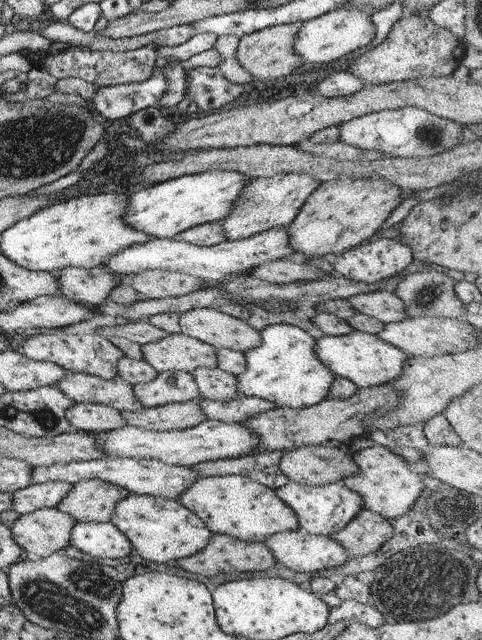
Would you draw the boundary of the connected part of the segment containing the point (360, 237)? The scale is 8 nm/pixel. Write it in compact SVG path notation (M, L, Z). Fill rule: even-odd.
M341 177L332 181L321 182L311 196L300 208L299 214L287 227L289 242L296 252L304 252L309 258L324 257L325 254L339 255L357 244L364 243L369 238L374 237L386 218L402 203L401 188L387 179L351 179L351 177Z

